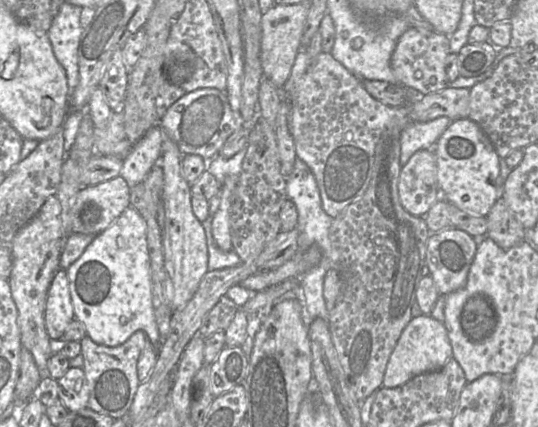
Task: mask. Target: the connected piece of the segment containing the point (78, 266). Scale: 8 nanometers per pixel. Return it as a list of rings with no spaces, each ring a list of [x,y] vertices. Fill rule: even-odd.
[[[128,207],[108,228],[96,235],[83,254],[66,269],[75,319],[84,324],[87,336],[97,344],[117,347],[137,330],[145,332],[155,349],[160,349],[165,339],[160,336],[154,315],[146,234],[145,220],[137,210]]]

